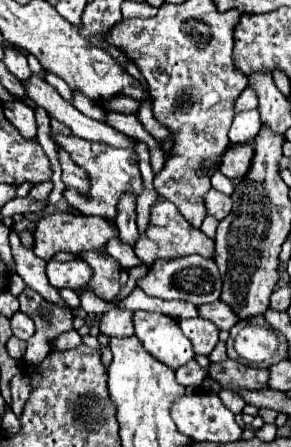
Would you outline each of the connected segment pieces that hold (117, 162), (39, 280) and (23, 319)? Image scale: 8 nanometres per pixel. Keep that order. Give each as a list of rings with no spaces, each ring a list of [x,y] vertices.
[[[54,136],[52,138],[70,152],[72,160],[86,168],[90,174],[90,192],[86,196],[82,196],[76,190],[64,190],[64,198],[68,200],[70,206],[74,206],[76,210],[80,210],[82,214],[88,216],[106,216],[108,220],[116,220],[118,214],[118,200],[124,194],[132,194],[134,198],[140,196],[140,192],[144,190],[144,182],[142,182],[142,174],[138,168],[138,156],[134,152],[126,152],[126,150],[118,150],[118,148],[106,148],[106,144],[94,144],[90,140],[82,140],[78,136]]]
[[[16,230],[10,232],[10,244],[12,244],[14,260],[16,260],[16,274],[18,274],[32,290],[38,290],[38,294],[44,296],[46,300],[56,302],[56,304],[64,304],[64,300],[60,298],[58,290],[48,282],[46,262],[44,262],[42,258],[34,256],[32,250],[22,248]]]
[[[16,312],[12,318],[10,318],[10,328],[14,332],[16,338],[20,340],[28,340],[32,334],[34,334],[34,322],[30,316],[26,316],[24,312]]]

